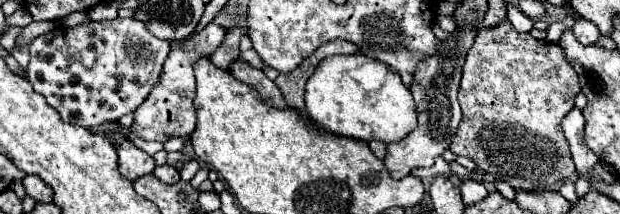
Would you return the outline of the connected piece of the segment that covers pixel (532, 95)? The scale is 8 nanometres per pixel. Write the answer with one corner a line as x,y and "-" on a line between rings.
509,20
495,28
483,30
475,36
475,44
465,60
459,86
463,120
449,148
457,156
469,156
477,168
507,182
515,190
557,192
561,184
575,174
573,156
561,130
561,120
573,108
573,100
579,92
577,72
565,60
565,52
559,44
535,40
531,34
519,34

